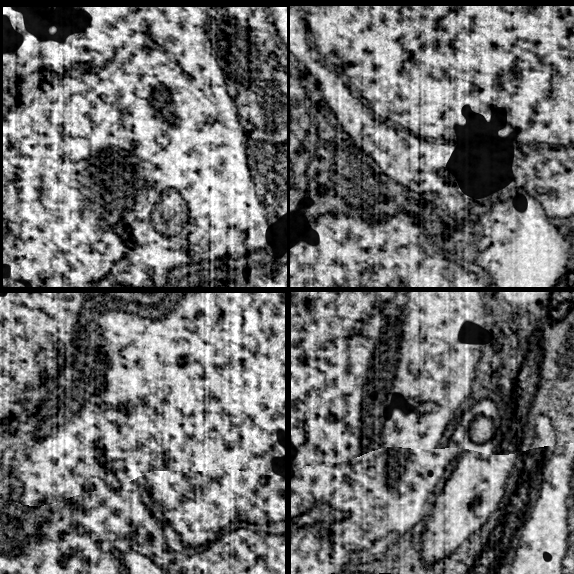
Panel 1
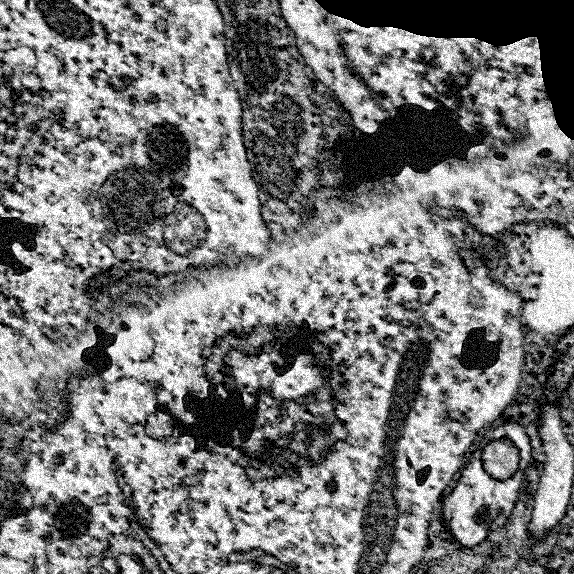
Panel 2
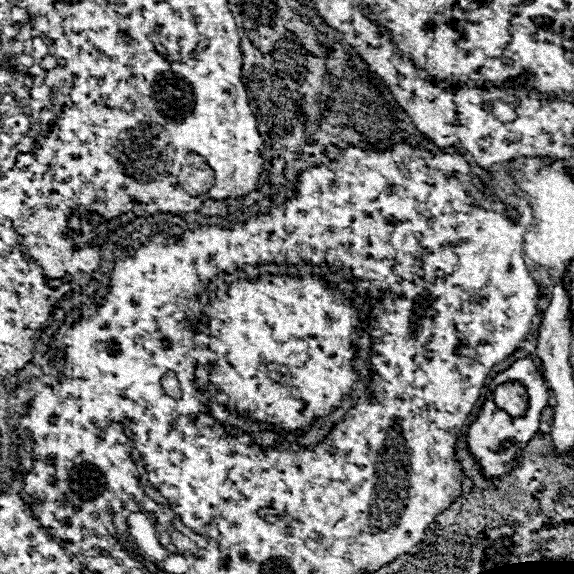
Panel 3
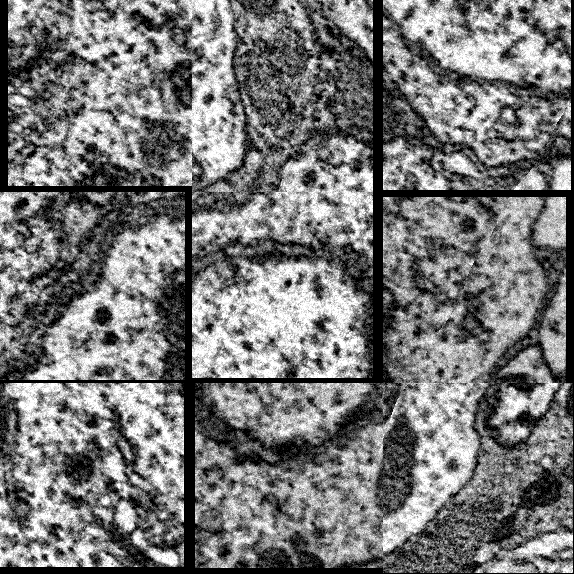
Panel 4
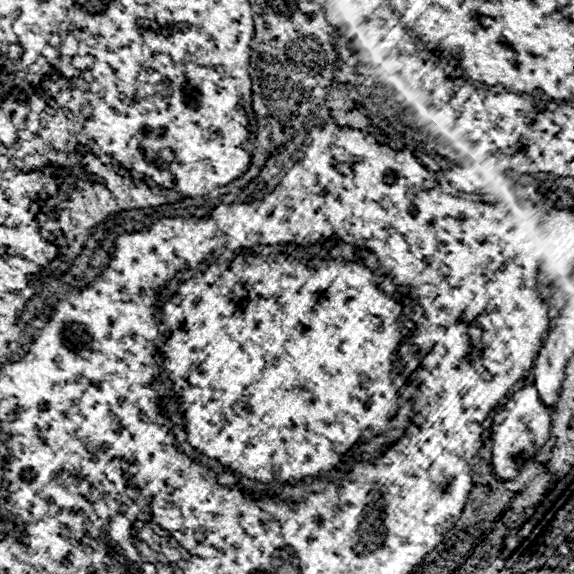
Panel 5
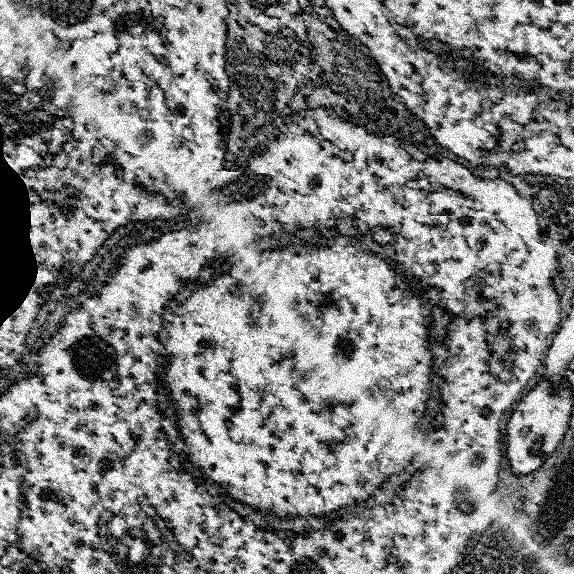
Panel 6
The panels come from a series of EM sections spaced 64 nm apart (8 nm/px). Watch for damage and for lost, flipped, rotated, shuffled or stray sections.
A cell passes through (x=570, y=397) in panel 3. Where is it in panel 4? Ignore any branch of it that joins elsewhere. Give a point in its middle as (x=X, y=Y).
(x=556, y=333)

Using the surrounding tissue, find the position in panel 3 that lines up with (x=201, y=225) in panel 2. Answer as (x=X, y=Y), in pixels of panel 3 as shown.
(x=214, y=174)

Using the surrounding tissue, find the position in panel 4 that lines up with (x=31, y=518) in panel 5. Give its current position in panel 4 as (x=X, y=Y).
(x=33, y=511)

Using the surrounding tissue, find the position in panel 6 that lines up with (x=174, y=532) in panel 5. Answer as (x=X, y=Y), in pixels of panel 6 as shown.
(x=195, y=551)

